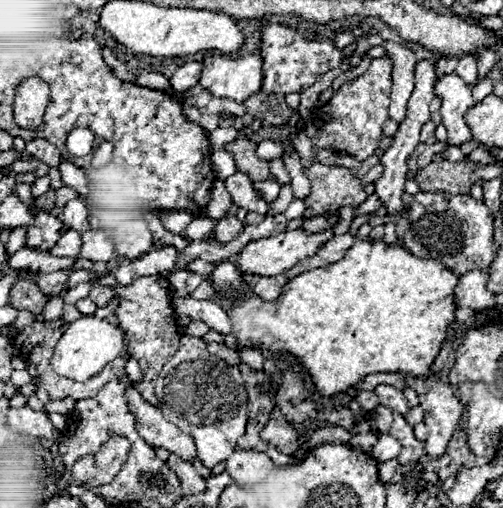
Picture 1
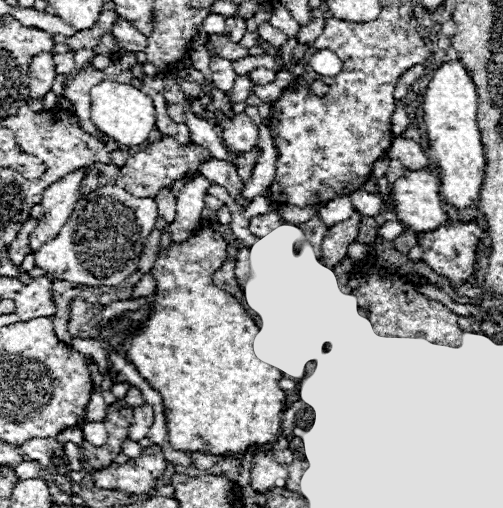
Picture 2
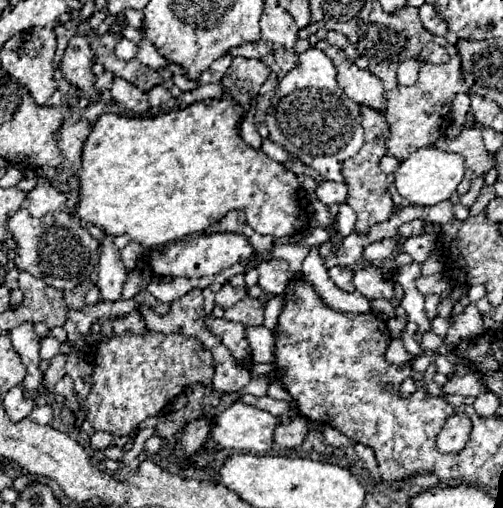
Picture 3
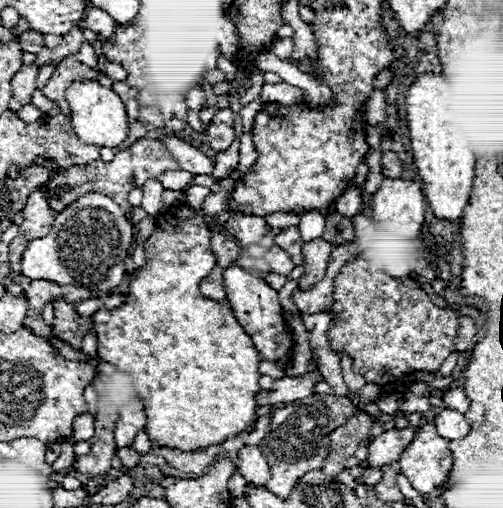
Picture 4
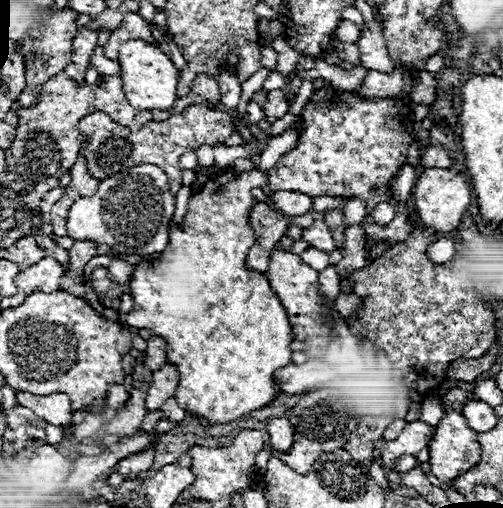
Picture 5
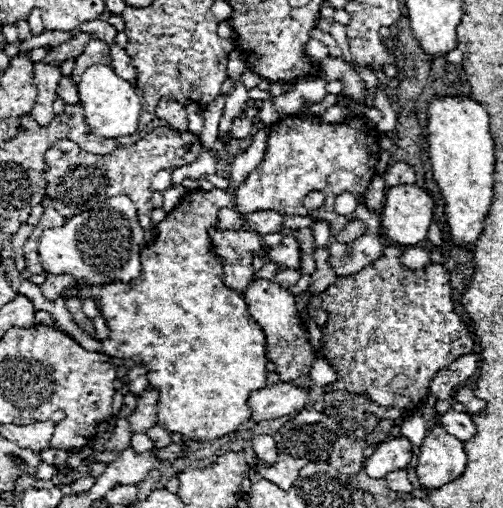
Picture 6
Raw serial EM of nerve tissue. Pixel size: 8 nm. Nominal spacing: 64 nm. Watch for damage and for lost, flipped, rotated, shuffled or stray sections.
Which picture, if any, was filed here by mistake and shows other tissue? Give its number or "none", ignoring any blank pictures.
none

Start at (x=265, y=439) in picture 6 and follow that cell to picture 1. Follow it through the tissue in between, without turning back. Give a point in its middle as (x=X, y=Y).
(x=472, y=291)

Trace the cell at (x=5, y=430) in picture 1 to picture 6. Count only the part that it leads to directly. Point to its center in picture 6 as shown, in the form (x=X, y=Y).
(x=16, y=95)

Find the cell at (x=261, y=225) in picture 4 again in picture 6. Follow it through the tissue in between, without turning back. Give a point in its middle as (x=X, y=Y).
(x=263, y=222)

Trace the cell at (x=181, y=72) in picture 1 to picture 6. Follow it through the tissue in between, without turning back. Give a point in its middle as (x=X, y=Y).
(x=401, y=174)

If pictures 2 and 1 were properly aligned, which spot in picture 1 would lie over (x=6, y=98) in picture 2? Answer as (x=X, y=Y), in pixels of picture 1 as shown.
(x=46, y=460)

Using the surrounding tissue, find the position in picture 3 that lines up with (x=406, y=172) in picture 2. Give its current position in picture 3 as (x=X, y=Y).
(x=279, y=427)

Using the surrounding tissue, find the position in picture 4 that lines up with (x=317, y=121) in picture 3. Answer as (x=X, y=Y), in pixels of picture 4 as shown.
(x=88, y=240)

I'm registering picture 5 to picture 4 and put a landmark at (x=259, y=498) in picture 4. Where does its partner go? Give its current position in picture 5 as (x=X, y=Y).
(x=284, y=476)

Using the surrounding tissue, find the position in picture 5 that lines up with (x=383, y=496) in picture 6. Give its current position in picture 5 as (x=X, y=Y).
(x=395, y=482)

